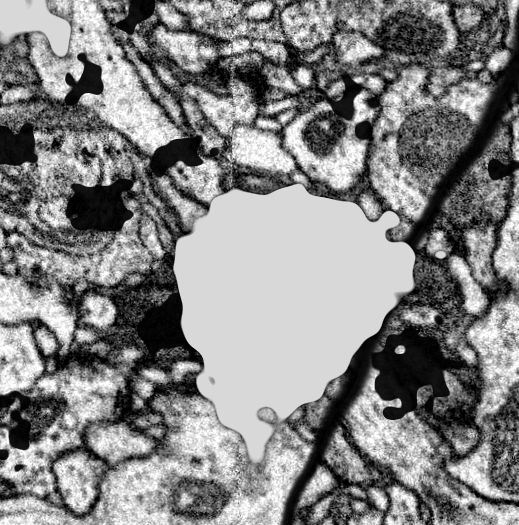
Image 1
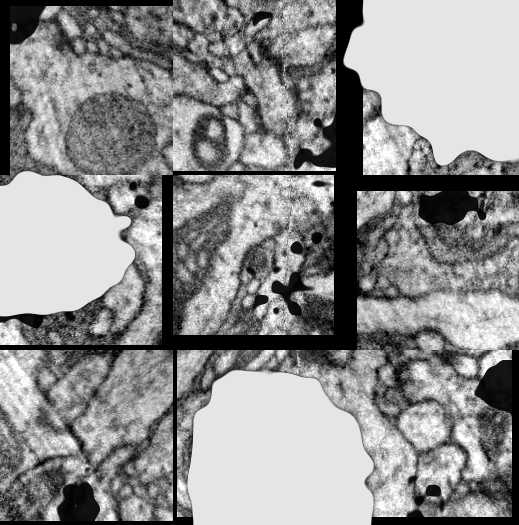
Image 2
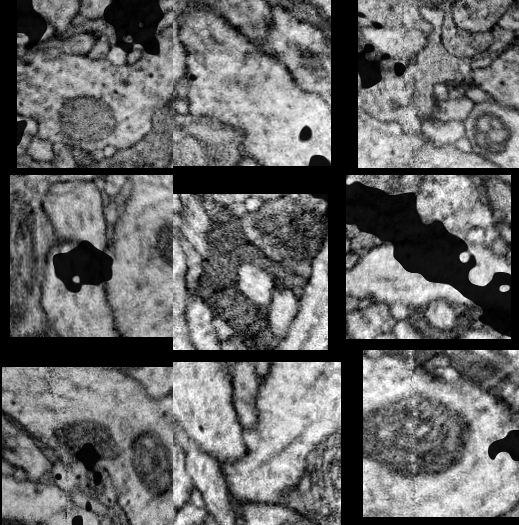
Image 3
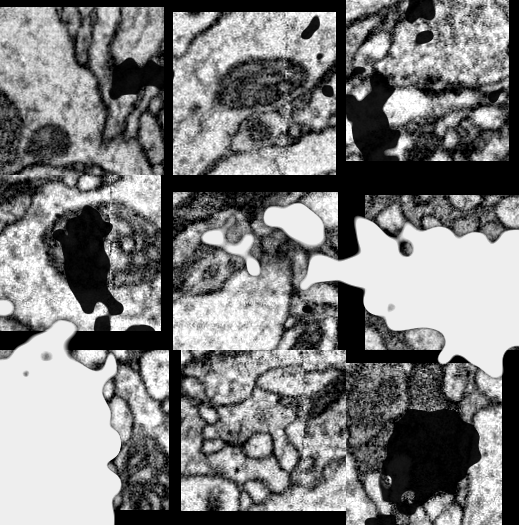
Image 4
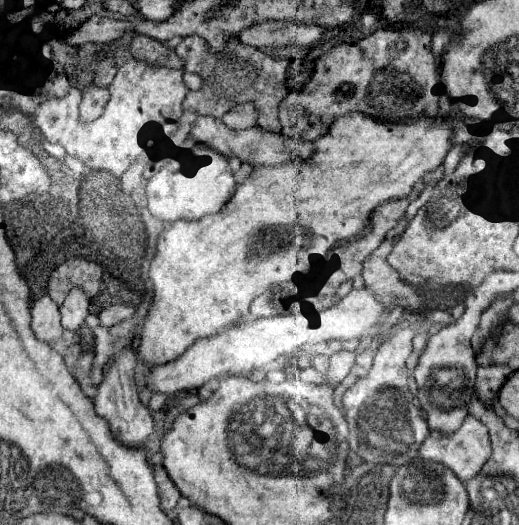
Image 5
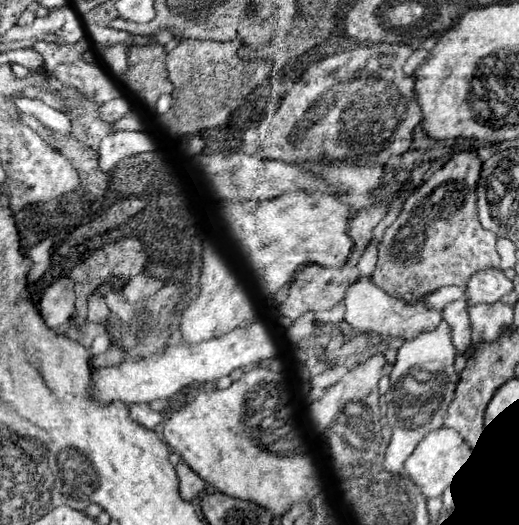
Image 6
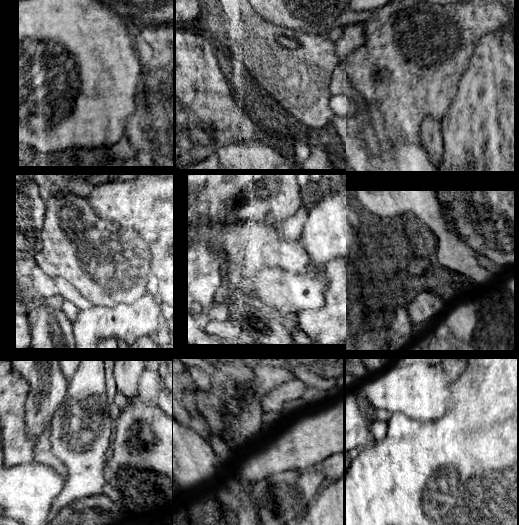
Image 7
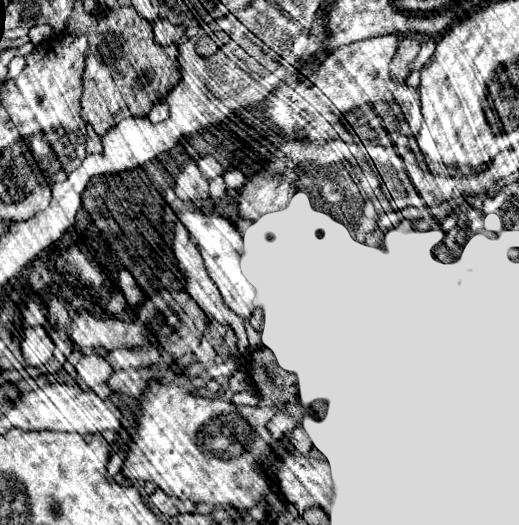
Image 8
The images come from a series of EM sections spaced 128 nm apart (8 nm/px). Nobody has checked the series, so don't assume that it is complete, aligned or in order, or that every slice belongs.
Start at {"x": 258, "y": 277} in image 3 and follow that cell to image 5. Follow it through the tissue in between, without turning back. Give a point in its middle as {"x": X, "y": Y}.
{"x": 74, "y": 313}

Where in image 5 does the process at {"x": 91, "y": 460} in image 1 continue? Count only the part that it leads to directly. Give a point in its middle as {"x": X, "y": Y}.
{"x": 427, "y": 501}

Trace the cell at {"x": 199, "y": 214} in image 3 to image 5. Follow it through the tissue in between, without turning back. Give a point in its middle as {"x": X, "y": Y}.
{"x": 130, "y": 180}

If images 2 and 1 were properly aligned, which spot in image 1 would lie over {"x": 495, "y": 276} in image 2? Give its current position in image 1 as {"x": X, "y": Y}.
{"x": 36, "y": 253}

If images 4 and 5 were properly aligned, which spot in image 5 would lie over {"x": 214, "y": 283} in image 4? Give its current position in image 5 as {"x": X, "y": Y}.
{"x": 395, "y": 92}

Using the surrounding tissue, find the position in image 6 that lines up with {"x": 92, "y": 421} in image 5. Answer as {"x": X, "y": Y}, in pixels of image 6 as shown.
{"x": 110, "y": 408}

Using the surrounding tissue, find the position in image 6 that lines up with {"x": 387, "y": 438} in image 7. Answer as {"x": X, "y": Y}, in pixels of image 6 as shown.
{"x": 134, "y": 438}

